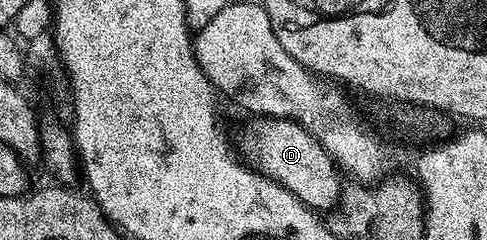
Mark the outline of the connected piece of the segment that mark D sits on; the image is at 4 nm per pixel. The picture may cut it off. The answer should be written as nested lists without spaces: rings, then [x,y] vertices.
[[[264,116],[251,121],[250,129],[242,140],[242,148],[240,144],[241,155],[257,171],[263,172],[277,184],[283,184],[293,196],[300,198],[300,202],[304,202],[315,212],[329,213],[337,205],[344,186],[342,182],[338,182],[340,169],[326,153],[324,146],[320,146],[316,137],[308,134],[296,120]]]

